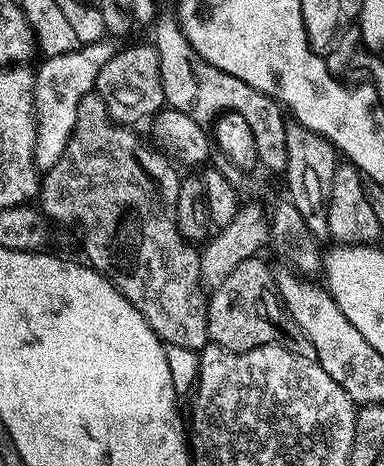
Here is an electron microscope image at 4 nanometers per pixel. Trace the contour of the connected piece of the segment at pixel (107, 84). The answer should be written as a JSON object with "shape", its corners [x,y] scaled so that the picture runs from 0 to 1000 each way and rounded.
{"shape":[[[383,97],[383,101],[333,101],[326,109],[305,107],[286,122],[286,131],[276,131],[266,139],[253,161],[245,195],[271,221],[273,240],[289,262],[305,268],[354,268],[344,264],[380,253],[383,247],[388,251],[404,249],[430,227],[422,165],[414,163],[417,118],[419,112],[409,109],[396,97]]]}

